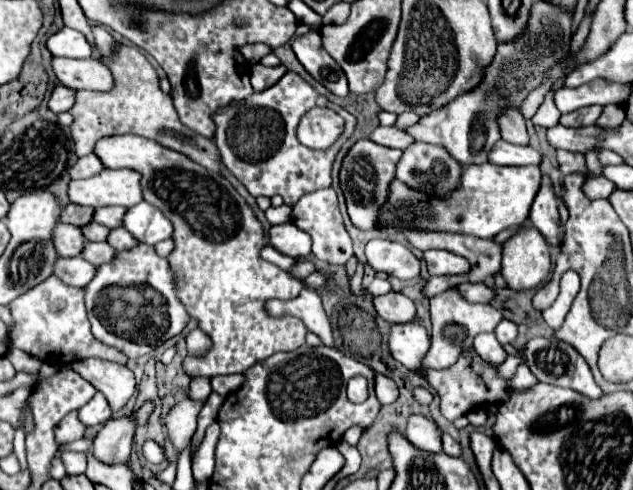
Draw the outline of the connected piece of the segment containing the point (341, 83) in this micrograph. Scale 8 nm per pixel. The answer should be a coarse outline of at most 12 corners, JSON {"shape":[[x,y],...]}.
{"shape":[[319,32],[293,41],[305,70],[337,96],[347,96],[341,66],[321,48]]}

